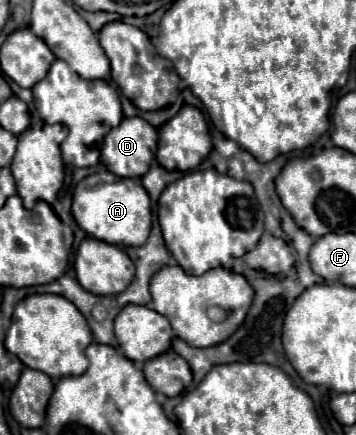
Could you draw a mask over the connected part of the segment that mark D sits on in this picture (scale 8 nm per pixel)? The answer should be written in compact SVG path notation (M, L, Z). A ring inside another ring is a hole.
M125 117L109 135L105 137L101 149L101 161L117 177L143 177L149 171L151 161L157 151L157 131L141 117Z

